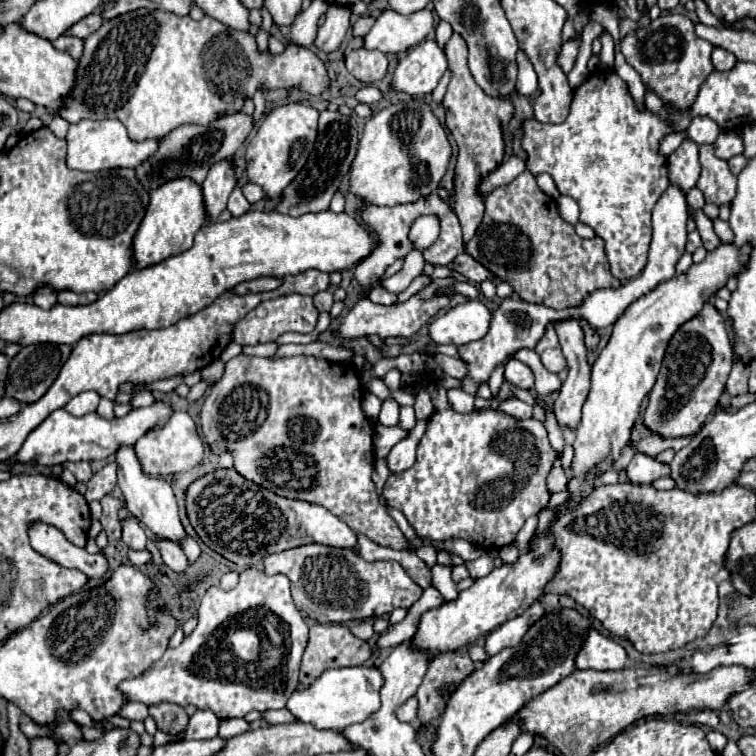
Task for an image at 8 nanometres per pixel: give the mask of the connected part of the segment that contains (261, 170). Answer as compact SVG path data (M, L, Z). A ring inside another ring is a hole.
M287 103L275 107L259 125L257 133L247 145L247 177L251 183L261 185L265 199L279 199L285 187L303 169L309 153L313 151L317 137L317 117L319 113L309 103Z

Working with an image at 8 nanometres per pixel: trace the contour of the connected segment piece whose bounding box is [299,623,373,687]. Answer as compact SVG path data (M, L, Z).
M311 623L311 627L309 627L309 641L307 641L307 647L305 647L303 657L301 657L299 685L301 687L311 685L311 681L315 681L315 677L319 677L325 669L331 669L331 667L363 665L371 657L371 651L373 651L373 647L367 641L357 639L355 635L351 635L347 627L333 625L333 623L327 623L327 625Z

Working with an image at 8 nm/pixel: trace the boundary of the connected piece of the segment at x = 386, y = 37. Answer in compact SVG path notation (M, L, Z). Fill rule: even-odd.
M387 9L365 35L365 49L377 49L381 53L403 53L425 41L431 29L433 13L429 9L421 9L411 15L401 15L393 9Z

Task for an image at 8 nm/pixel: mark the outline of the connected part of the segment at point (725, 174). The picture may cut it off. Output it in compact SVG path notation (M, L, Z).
M703 145L699 149L701 155L701 177L697 181L697 187L703 191L705 199L715 205L731 203L735 197L735 175L729 171L727 161L715 157L711 145Z

